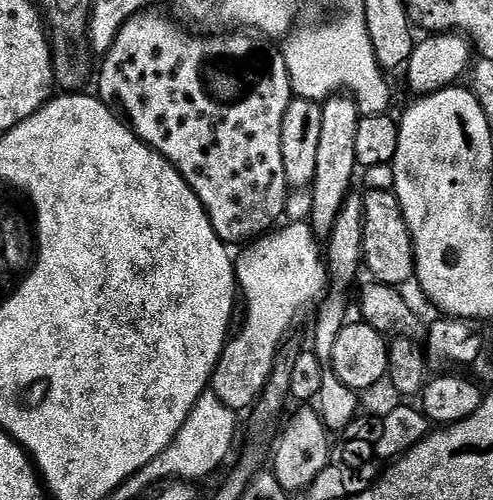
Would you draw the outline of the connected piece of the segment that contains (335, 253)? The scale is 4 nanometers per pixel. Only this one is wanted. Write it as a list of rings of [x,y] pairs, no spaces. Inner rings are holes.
[[[359,195],[348,196],[341,207],[333,231],[325,241],[325,260],[327,272],[330,274],[330,288],[322,301],[318,302],[319,314],[315,317],[315,345],[313,352],[325,367],[330,366],[333,355],[333,343],[337,343],[337,335],[341,335],[344,325],[348,324],[347,299],[343,292],[351,285],[351,273],[360,271],[363,261],[363,198]]]

